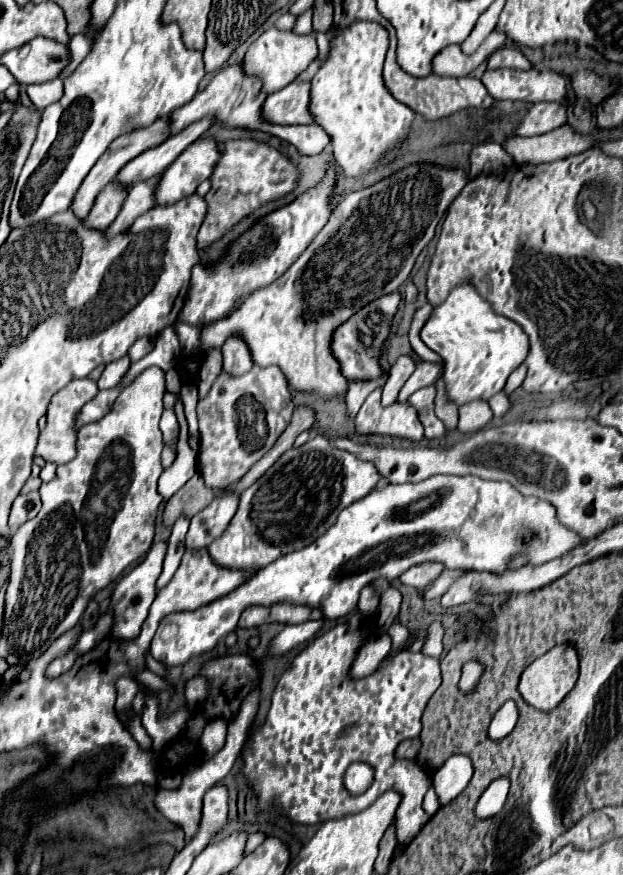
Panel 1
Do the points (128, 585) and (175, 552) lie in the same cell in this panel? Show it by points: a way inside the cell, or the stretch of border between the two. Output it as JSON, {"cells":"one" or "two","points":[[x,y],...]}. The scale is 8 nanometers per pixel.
{"cells":"two","points":[[156,591],[156,583],[159,579],[159,576],[161,575],[163,564],[165,561],[165,556],[167,555],[167,542]]}

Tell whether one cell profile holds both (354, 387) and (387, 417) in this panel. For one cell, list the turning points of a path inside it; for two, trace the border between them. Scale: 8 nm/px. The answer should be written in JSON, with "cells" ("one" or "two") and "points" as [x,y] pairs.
{"cells":"two","points":[[354,419],[357,417],[357,414],[359,413],[361,406],[363,406],[363,404],[365,403],[367,396],[374,389],[376,389],[378,385]]}

